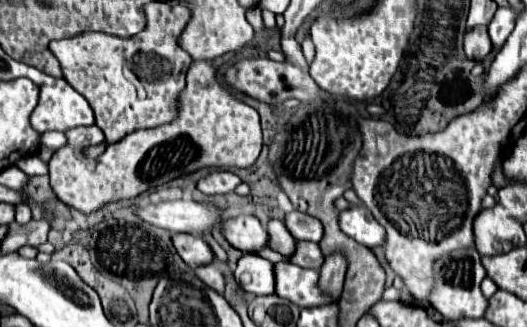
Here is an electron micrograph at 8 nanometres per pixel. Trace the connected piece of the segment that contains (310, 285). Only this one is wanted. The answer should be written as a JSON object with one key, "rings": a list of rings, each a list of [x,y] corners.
{"rings":[[[277,263],[275,265],[275,293],[283,299],[289,299],[297,303],[299,307],[319,307],[333,303],[333,297],[329,293],[323,293],[319,287],[319,271],[315,269],[303,269],[293,263]]]}

